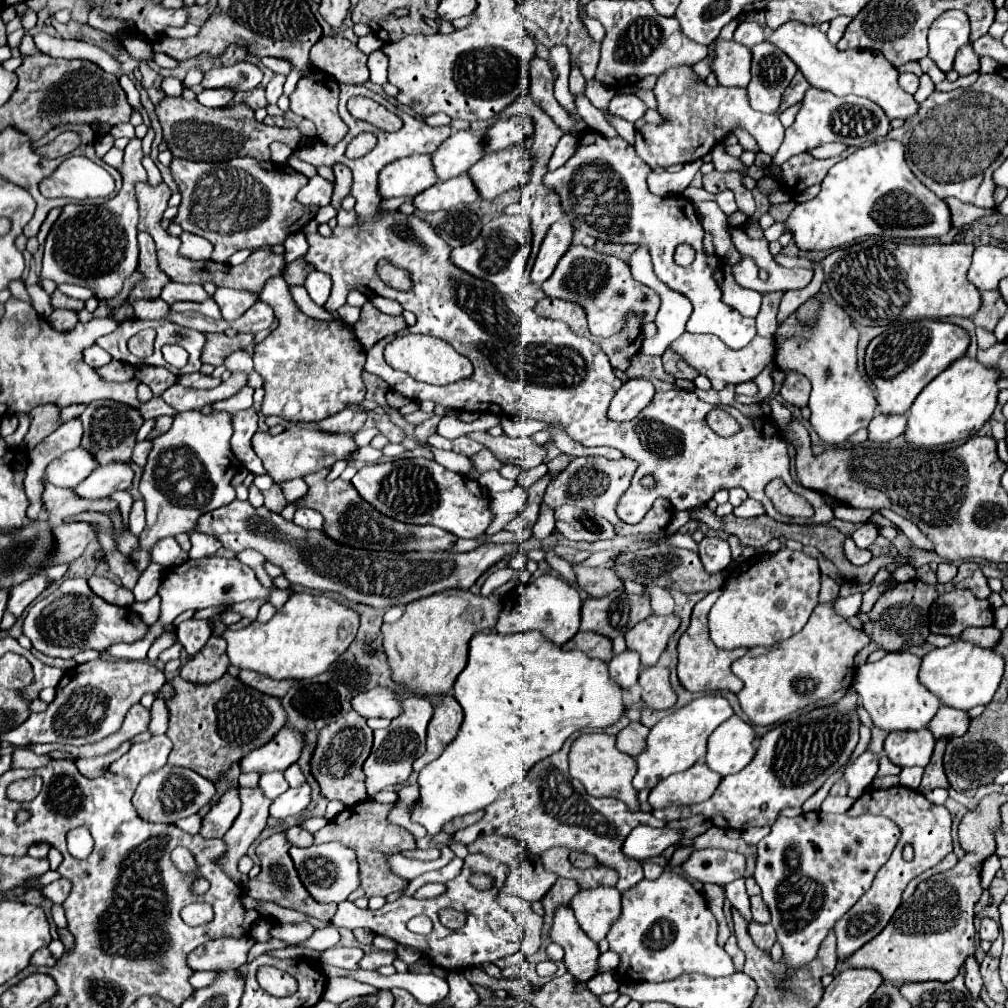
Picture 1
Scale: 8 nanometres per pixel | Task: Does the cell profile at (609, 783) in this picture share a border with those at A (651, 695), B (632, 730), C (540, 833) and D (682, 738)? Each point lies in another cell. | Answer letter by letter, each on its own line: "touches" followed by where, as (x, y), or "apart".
A: apart
B: touches (622, 750)
C: touches (581, 781)
D: touches (633, 776)

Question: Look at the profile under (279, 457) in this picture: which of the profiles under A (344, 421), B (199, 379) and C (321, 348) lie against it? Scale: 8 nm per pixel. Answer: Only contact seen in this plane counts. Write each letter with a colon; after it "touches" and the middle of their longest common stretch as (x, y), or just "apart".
A: touches (330, 432)
B: apart
C: touches (302, 423)

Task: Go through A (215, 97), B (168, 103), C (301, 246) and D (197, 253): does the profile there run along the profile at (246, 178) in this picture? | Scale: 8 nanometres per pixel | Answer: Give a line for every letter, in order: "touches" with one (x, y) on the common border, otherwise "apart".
A: apart
B: touches (222, 161)
C: touches (291, 233)
D: touches (204, 239)

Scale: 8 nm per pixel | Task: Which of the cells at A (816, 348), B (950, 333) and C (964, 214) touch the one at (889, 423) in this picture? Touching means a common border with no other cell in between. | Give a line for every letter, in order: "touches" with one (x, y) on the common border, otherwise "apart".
A: touches (870, 420)
B: touches (890, 413)
C: apart

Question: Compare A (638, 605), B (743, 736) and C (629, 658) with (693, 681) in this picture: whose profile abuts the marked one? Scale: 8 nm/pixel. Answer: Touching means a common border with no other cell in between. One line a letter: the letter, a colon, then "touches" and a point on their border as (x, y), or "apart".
A: apart
B: apart
C: apart

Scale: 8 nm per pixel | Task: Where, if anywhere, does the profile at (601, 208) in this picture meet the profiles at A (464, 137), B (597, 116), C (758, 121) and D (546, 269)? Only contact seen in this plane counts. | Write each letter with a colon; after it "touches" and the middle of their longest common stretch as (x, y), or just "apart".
A: apart
B: touches (602, 132)
C: touches (642, 158)
D: touches (570, 223)

